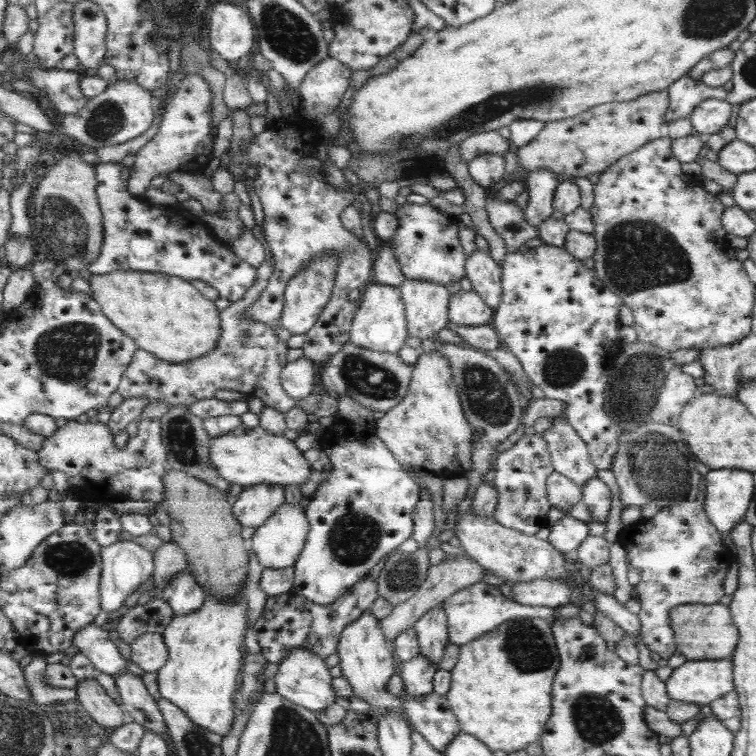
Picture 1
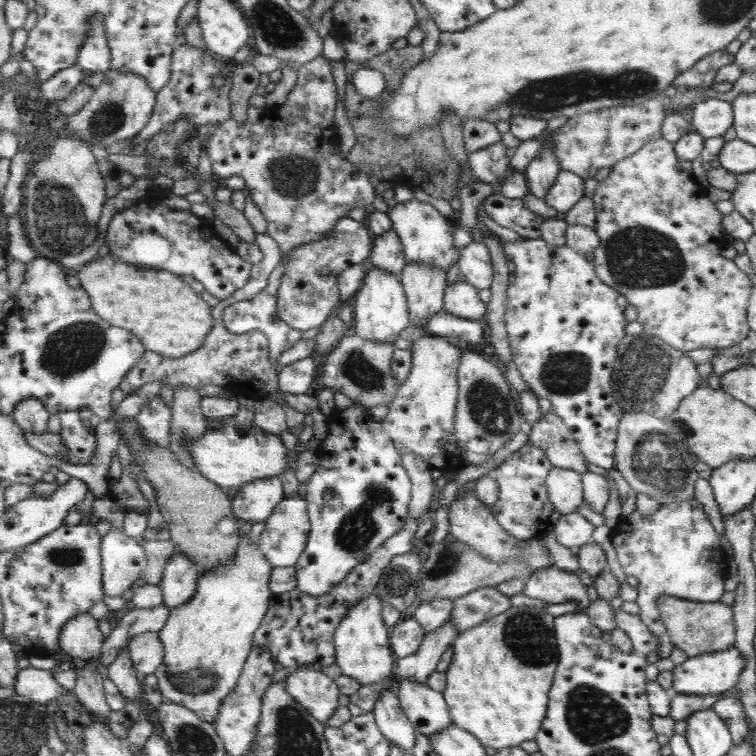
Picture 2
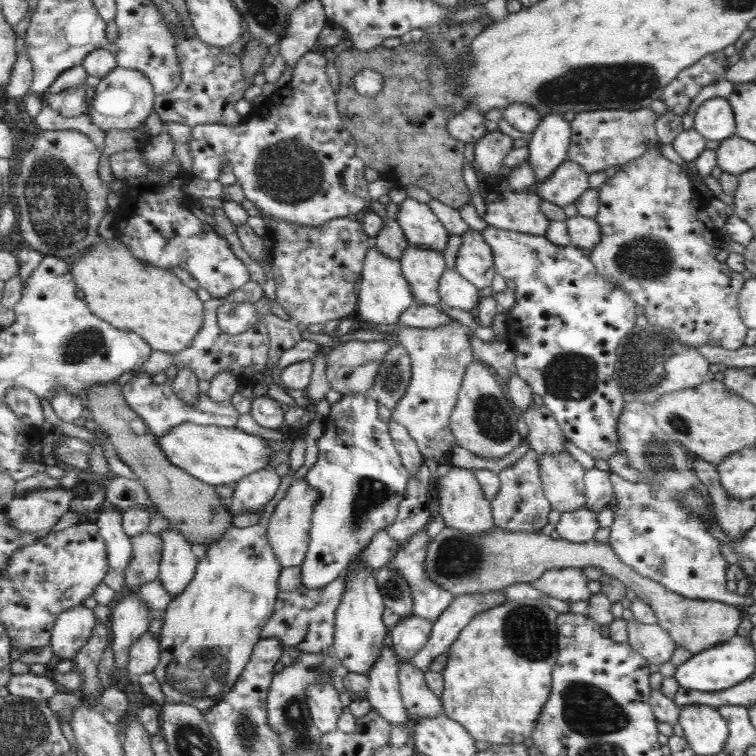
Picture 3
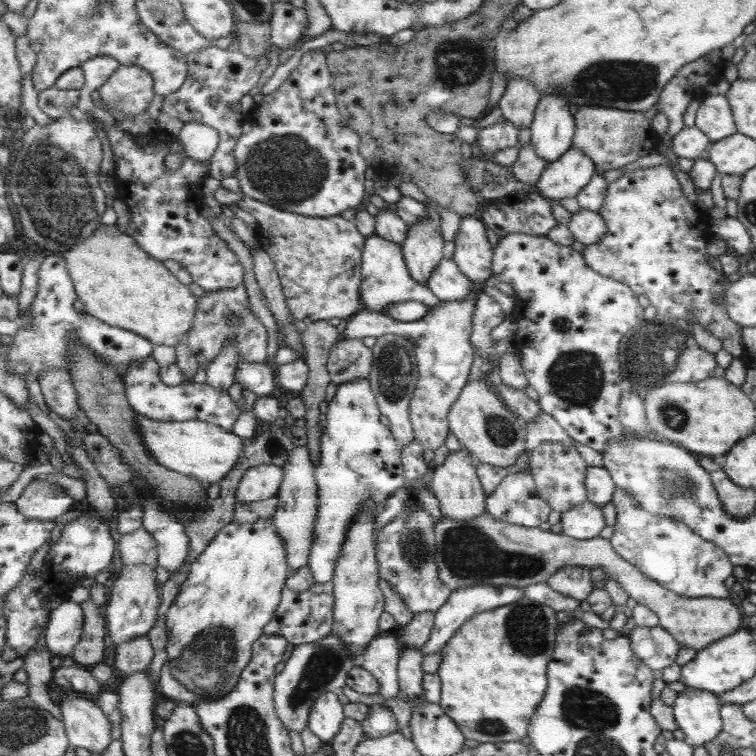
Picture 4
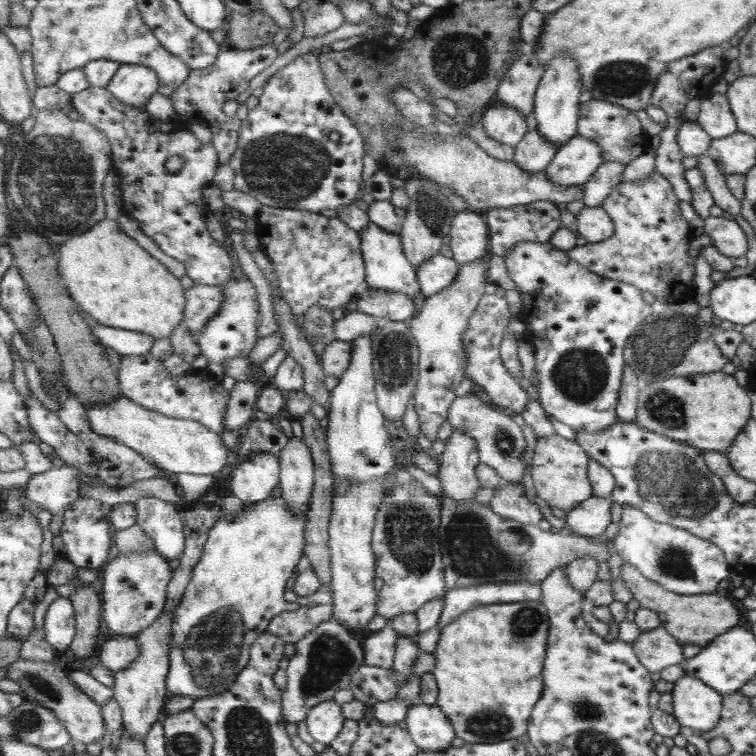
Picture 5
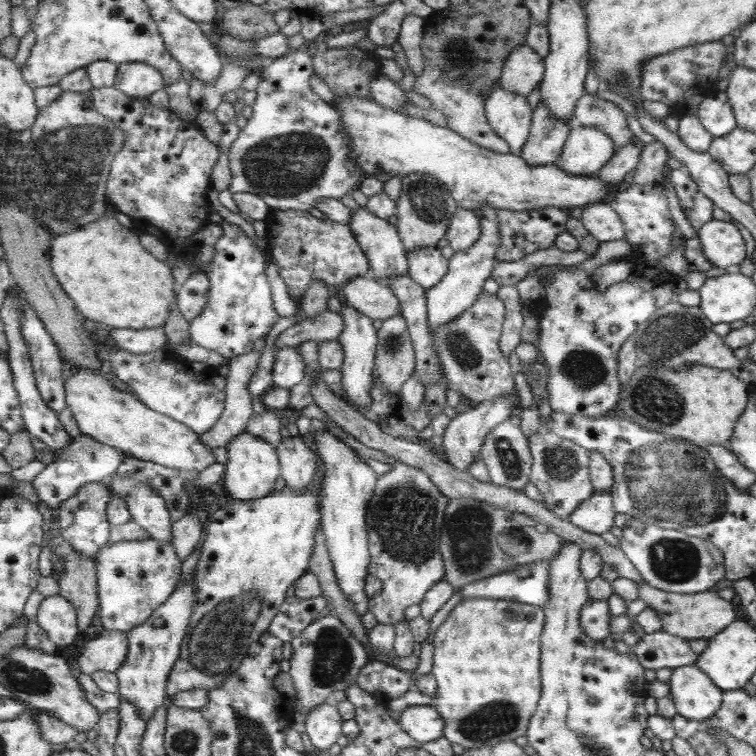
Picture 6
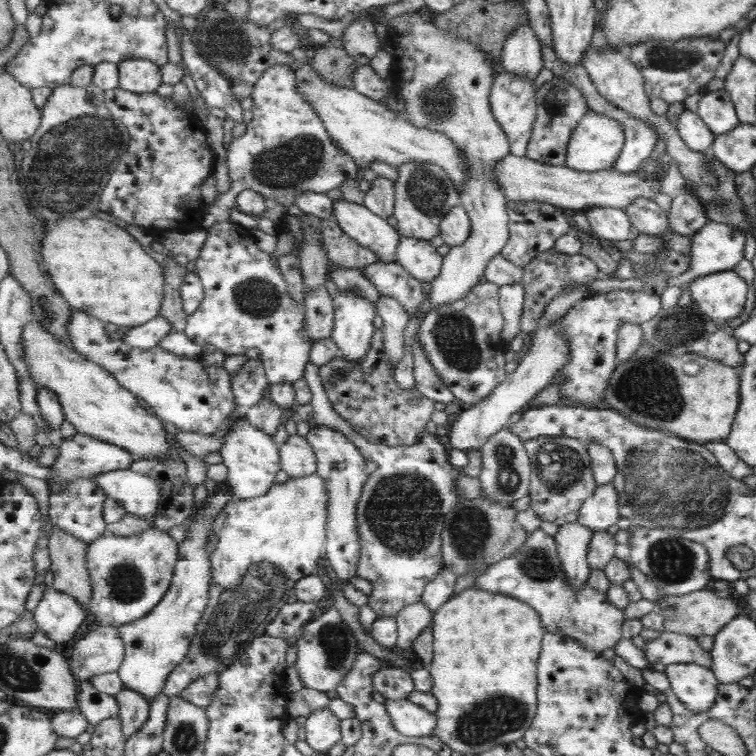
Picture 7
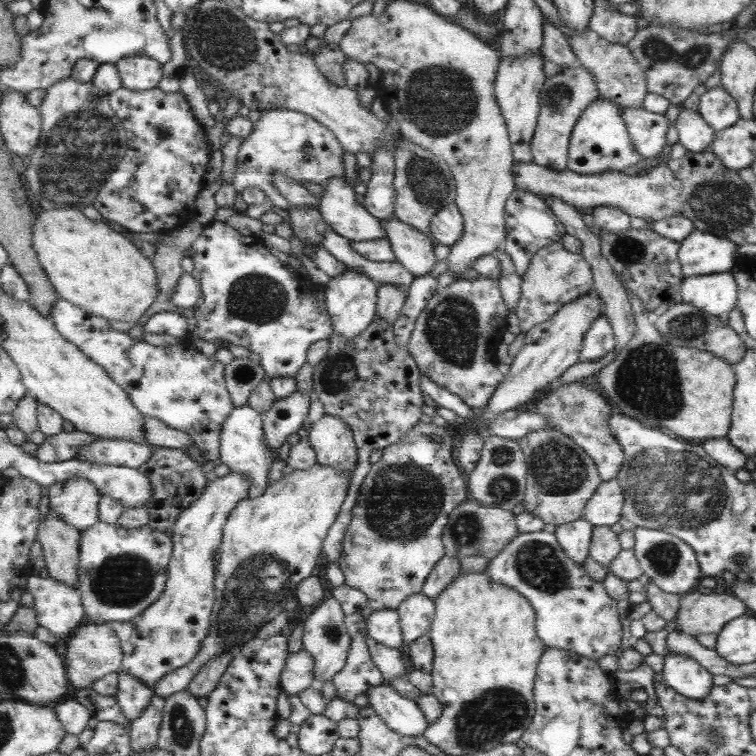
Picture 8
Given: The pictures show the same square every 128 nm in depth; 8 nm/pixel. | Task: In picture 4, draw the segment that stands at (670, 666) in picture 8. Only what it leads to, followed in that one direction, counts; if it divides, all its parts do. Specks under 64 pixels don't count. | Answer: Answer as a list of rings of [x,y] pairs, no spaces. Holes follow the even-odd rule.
[[[686,686],[670,707],[684,742],[691,747],[703,747],[721,732],[720,704],[712,693]]]

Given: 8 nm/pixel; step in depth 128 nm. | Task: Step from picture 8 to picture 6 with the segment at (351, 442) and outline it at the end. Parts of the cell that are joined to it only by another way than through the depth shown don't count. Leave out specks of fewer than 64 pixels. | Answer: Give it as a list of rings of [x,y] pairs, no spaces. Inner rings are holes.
[[[315,431],[315,443],[319,455],[325,459],[325,480],[321,490],[323,496],[320,498],[322,500],[320,509],[327,548],[341,590],[347,598],[353,600],[356,614],[362,618],[370,612],[370,597],[365,592],[369,565],[372,563],[372,552],[369,550],[368,512],[369,504],[376,495],[380,474],[376,474],[371,466],[361,462],[354,449],[327,431]]]

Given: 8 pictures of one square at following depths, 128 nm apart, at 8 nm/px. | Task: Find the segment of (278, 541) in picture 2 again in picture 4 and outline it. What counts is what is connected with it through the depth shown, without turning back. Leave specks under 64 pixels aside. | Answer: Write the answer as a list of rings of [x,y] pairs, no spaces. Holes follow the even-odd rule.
[[[299,440],[295,450],[291,452],[284,468],[284,482],[280,486],[278,505],[273,515],[277,524],[277,532],[285,538],[288,549],[288,562],[297,570],[309,564],[314,543],[315,523],[319,514],[320,490],[315,478],[316,466],[310,456],[310,450],[306,444]]]

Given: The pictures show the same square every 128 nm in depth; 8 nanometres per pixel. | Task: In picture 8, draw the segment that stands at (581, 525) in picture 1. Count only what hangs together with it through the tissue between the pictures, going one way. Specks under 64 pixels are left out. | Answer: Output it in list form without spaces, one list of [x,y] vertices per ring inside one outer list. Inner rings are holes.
[[[615,478],[601,481],[583,507],[580,518],[592,526],[615,524],[621,518],[623,494]]]

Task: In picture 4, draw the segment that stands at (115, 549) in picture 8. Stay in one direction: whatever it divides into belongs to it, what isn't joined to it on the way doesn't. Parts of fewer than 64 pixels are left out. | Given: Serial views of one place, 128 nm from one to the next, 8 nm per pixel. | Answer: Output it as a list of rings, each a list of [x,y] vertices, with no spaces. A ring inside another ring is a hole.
[[[143,564],[122,565],[113,581],[109,599],[106,601],[106,621],[109,635],[116,645],[132,642],[147,636],[156,626],[160,613],[160,582],[157,570]]]

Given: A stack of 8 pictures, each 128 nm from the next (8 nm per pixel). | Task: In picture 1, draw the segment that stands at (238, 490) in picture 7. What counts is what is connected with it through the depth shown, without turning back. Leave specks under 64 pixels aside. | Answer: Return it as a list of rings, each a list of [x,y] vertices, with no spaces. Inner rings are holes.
[[[255,484],[243,488],[233,505],[233,514],[244,526],[258,529],[285,504],[285,487]]]

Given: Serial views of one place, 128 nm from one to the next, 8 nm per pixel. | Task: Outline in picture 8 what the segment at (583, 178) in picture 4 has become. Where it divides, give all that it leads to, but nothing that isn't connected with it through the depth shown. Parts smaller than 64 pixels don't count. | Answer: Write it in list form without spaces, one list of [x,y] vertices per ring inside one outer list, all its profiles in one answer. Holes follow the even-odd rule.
[[[595,98],[593,102],[589,102],[572,127],[566,168],[585,175],[604,171],[621,172],[624,168],[635,165],[640,158],[642,157],[634,152],[631,140],[626,134],[621,118],[621,106],[607,98]]]

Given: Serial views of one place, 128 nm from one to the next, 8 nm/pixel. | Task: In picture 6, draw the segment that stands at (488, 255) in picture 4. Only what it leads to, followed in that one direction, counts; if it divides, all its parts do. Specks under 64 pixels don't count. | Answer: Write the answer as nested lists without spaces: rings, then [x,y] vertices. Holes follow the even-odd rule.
[[[459,208],[449,225],[446,240],[453,250],[465,251],[480,238],[479,217],[468,209]]]

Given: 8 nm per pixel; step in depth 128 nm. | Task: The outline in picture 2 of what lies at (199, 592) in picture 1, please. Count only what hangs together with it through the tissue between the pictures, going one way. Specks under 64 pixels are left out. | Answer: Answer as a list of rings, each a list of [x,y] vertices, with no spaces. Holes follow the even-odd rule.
[[[177,552],[167,564],[159,586],[167,607],[176,608],[188,604],[195,596],[199,584],[199,566],[183,552]]]

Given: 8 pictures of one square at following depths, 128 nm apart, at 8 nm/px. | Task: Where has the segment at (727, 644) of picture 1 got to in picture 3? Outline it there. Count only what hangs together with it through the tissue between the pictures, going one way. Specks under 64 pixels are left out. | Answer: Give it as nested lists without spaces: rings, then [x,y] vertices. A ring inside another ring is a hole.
[[[445,526],[429,545],[427,558],[429,580],[448,589],[455,596],[489,590],[501,591],[509,584],[532,583],[549,569],[580,569],[587,565],[597,566],[602,574],[612,576],[623,583],[625,588],[633,590],[635,597],[653,609],[657,626],[668,635],[675,648],[681,647],[695,654],[736,636],[743,616],[741,609],[714,600],[686,599],[669,592],[657,582],[638,575],[633,568],[623,564],[609,545],[593,539],[587,542],[569,542],[561,538],[552,539],[540,531],[509,532],[499,526],[493,526],[483,534],[479,532],[468,535],[457,528]]]

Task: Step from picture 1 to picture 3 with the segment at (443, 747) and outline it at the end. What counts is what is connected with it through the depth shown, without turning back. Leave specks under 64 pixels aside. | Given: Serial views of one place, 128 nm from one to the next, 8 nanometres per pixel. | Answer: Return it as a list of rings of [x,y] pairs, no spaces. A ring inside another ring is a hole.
[[[402,660],[398,671],[400,690],[407,710],[419,718],[437,718],[444,714],[442,697],[429,689],[423,672],[408,660]]]

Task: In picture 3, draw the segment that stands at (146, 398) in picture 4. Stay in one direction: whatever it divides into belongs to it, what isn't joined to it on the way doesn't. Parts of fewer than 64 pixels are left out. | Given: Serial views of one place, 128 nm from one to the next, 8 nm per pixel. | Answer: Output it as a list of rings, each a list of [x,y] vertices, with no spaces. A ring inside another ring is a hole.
[[[141,372],[141,374],[134,374],[122,388],[124,395],[131,406],[139,416],[152,429],[152,433],[156,437],[165,436],[167,432],[172,431],[173,428],[179,427],[183,423],[201,424],[201,426],[222,426],[233,428],[239,422],[239,412],[233,408],[231,401],[220,402],[215,401],[209,396],[209,390],[199,394],[199,402],[195,407],[185,405],[185,400],[181,400],[177,393],[173,390],[171,382],[157,382],[157,378]]]

